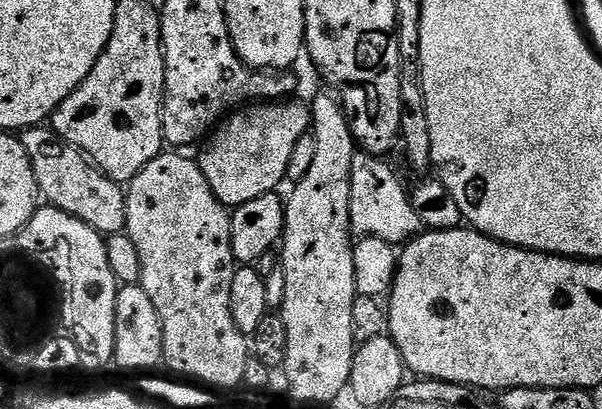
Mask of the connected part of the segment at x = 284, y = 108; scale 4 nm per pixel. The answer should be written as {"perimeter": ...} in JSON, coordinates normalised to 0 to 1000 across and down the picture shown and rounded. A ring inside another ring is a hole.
{"perimeter":[[[488,247],[435,249],[404,262],[380,281],[337,355],[339,372],[331,381],[329,399],[352,469],[374,506],[405,501],[420,484],[457,467],[460,452],[473,443],[488,362],[517,315],[517,267]]]}

